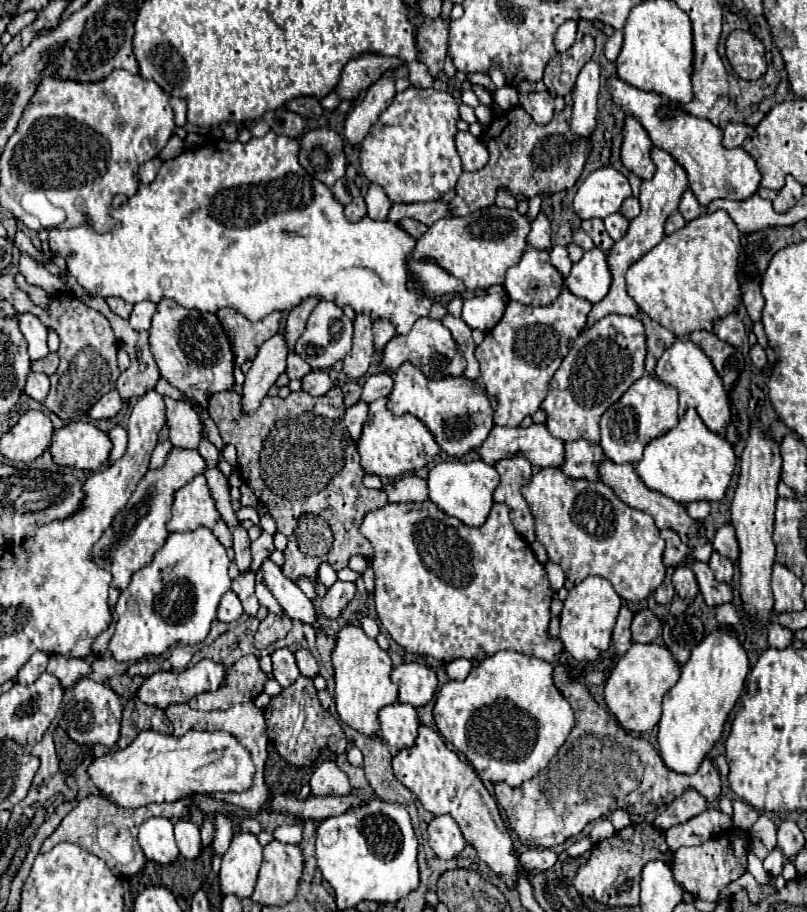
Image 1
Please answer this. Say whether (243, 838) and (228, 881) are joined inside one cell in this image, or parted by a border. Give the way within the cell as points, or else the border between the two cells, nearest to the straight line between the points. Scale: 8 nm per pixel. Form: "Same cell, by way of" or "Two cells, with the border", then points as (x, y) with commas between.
Same cell, by way of (231, 878)

